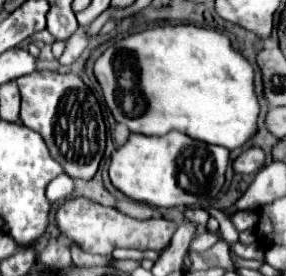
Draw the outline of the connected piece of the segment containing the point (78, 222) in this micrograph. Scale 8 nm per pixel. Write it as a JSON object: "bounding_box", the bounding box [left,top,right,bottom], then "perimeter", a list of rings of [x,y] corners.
{"bounding_box":[57,198,175,254],"perimeter":[[[73,198],[67,200],[59,212],[57,212],[57,224],[61,232],[77,242],[83,250],[93,254],[111,254],[115,248],[137,248],[137,250],[163,250],[173,232],[175,222],[165,218],[151,218],[151,220],[135,220],[125,214],[121,214],[115,208],[105,208],[95,202],[89,202],[87,198]]]}

